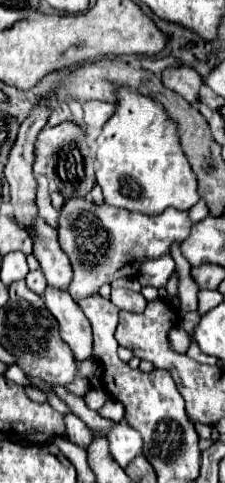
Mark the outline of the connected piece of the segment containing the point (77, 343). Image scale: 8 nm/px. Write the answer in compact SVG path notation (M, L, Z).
M47 287L43 293L47 309L55 315L61 325L61 339L75 351L75 359L83 361L91 357L91 325L87 317L79 309L79 305L71 299L69 291Z

